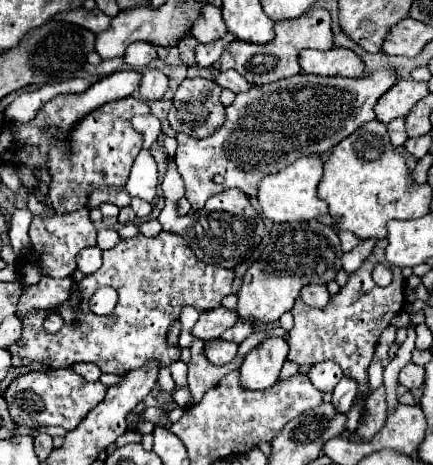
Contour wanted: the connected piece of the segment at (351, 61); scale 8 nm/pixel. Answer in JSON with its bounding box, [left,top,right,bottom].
[299,49,365,77]

